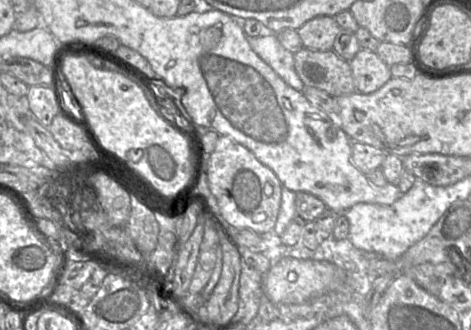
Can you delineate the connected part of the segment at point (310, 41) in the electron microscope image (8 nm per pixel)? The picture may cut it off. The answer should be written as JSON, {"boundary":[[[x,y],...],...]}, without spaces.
{"boundary":[[[317,16],[303,24],[297,32],[305,48],[328,51],[333,49],[340,29],[334,17]]]}

